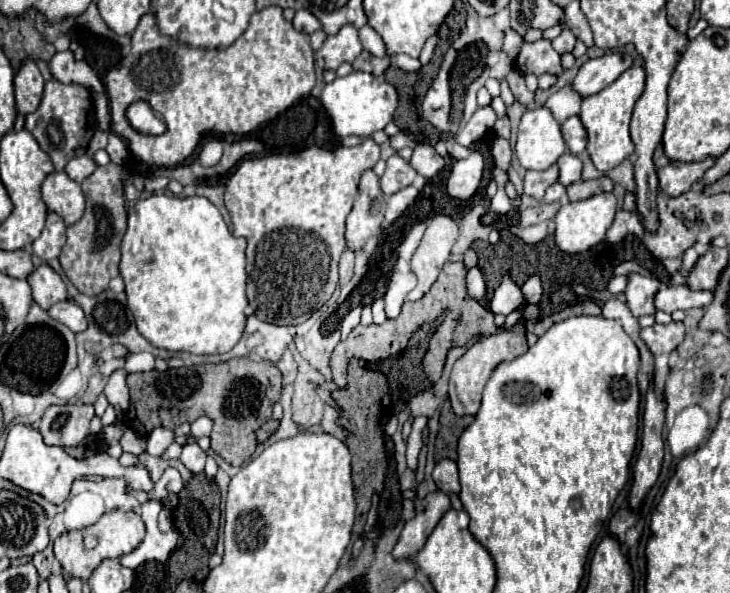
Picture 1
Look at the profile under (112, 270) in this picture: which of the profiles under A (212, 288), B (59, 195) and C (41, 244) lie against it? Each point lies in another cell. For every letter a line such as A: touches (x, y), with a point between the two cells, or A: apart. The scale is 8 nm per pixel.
A: touches (121, 242)
B: touches (84, 207)
C: touches (64, 243)

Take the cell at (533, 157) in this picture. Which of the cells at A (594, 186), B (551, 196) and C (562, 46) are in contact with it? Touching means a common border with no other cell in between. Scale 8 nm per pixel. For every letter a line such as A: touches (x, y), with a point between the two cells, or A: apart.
A: apart
B: apart
C: apart

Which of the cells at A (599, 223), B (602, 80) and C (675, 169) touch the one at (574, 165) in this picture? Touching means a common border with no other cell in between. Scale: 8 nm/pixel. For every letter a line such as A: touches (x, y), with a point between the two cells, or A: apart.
A: apart
B: apart
C: apart

